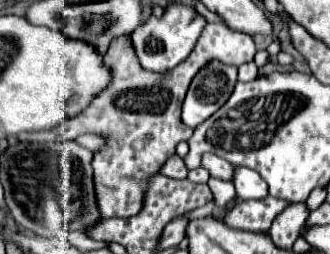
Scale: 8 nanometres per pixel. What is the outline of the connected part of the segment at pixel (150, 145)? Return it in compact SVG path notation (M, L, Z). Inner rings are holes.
M208 24L184 64L178 64L172 72L154 74L140 68L130 38L132 36L118 36L116 40L112 40L106 52L106 62L114 72L112 84L98 98L94 98L84 112L64 120L50 132L24 132L22 136L18 136L20 142L40 142L40 138L74 140L80 134L102 136L104 144L92 158L96 204L102 218L126 218L136 214L142 208L144 180L160 170L160 166L174 154L174 148L180 140L188 140L192 136L192 128L188 128L180 120L180 106L198 70L204 68L204 64L208 64L210 60L240 66L254 60L256 54L254 42L248 34L234 32L224 24Z

